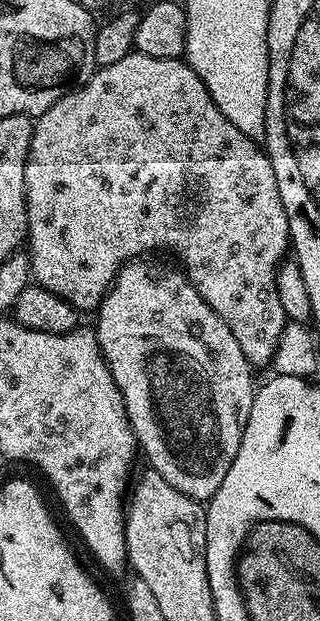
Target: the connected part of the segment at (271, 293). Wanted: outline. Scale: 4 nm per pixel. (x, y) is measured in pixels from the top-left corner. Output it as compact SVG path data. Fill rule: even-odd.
M138 53L121 57L121 61L117 61L114 65L105 65L104 67L98 68L88 83L81 83L74 91L68 93L68 95L62 95L49 109L45 109L45 113L37 116L34 120L34 125L33 137L31 138L29 153L27 154L27 164L25 165L25 197L27 198L27 238L25 240L25 250L31 258L32 280L38 286L49 289L49 293L57 293L57 297L69 301L69 305L73 305L76 312L94 312L102 299L107 296L107 290L110 289L111 284L119 276L119 270L125 264L130 263L132 259L147 257L152 253L159 253L155 251L172 251L180 259L178 262L181 264L182 270L187 276L188 283L195 286L197 293L201 293L201 297L213 309L213 313L217 313L217 317L221 317L221 321L225 321L225 325L229 325L229 333L233 333L233 337L237 337L237 345L241 345L241 353L245 353L245 357L251 362L252 368L259 369L259 367L265 366L266 363L268 366L275 358L277 341L281 337L283 328L289 322L287 315L283 311L281 301L275 292L275 273L279 270L279 264L283 262L285 256L288 254L291 241L285 205L281 205L281 197L277 189L277 177L273 173L273 165L271 164L271 159L267 156L266 150L256 140L245 137L245 133L241 133L241 129L237 129L237 125L233 125L233 121L229 121L229 117L225 117L225 113L221 113L221 109L217 109L213 97L209 97L209 89L205 89L201 77L197 77L197 73L193 73L193 69L188 63L182 58L162 59L161 57L149 57L148 55L140 55Z

